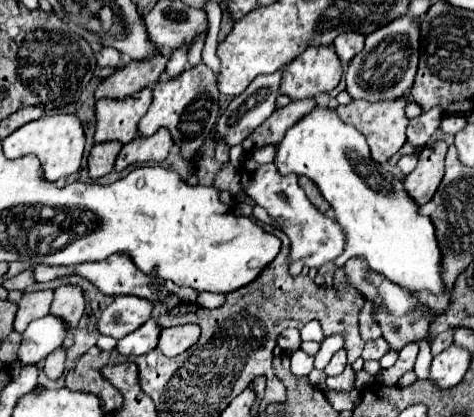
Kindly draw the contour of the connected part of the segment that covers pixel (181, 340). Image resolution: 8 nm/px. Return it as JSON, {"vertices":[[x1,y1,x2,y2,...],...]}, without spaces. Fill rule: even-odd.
{"vertices":[[177,325,163,329,159,335,157,349,167,357,177,357,187,351,199,339,199,325]]}

